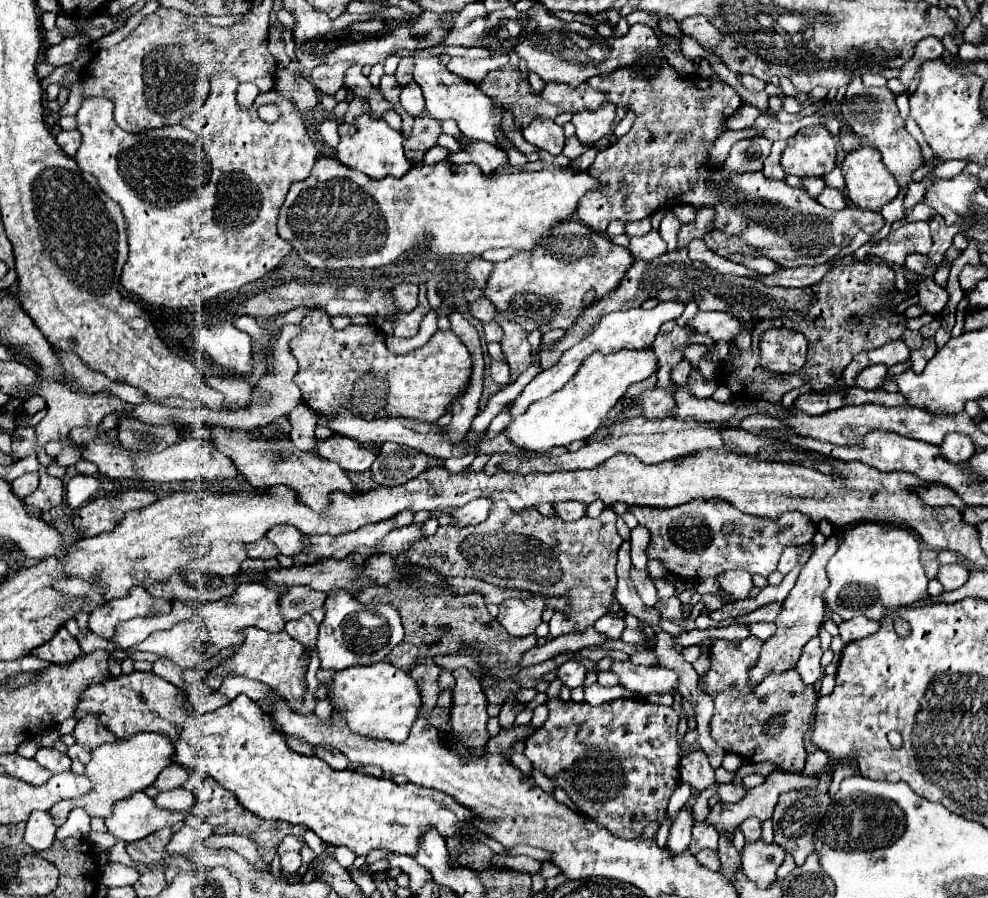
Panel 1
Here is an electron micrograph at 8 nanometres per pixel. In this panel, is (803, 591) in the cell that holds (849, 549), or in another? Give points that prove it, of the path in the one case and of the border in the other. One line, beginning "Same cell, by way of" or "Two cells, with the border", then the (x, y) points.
Two cells, with the border (828, 611), (824, 600), (825, 589), (830, 583), (826, 570), (827, 563), (842, 543), (842, 537), (835, 533)

